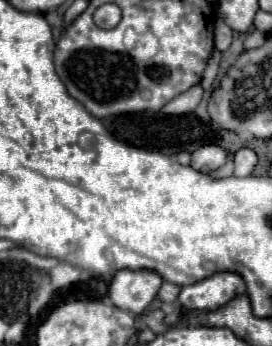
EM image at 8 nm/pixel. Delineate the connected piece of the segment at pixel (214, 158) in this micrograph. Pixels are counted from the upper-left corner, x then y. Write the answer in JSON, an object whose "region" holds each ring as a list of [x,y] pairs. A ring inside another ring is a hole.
{"region":[[[201,146],[191,154],[191,168],[211,174],[227,162],[227,152],[221,146]]]}

